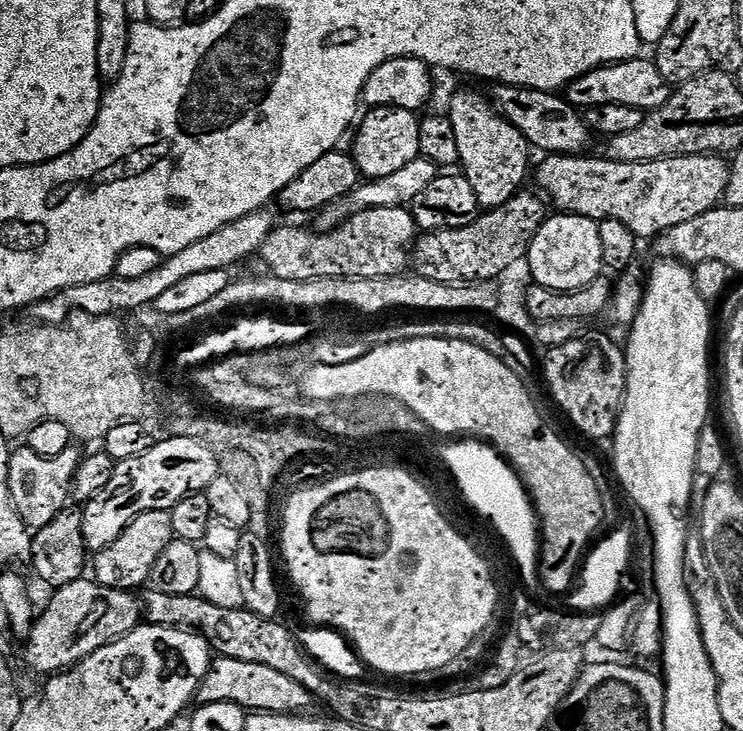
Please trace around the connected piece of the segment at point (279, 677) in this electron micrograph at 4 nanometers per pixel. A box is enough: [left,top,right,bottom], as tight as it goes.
[196,656,314,714]

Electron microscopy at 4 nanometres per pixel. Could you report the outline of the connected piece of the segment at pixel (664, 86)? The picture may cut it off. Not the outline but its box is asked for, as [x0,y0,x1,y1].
[566,59,674,114]

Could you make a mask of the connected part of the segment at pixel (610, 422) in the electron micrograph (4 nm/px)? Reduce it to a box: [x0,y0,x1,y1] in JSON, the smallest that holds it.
[544,332,628,441]

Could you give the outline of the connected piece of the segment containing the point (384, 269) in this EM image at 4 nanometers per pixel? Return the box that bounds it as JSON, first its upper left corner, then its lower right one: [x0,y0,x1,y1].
[258,207,418,280]

